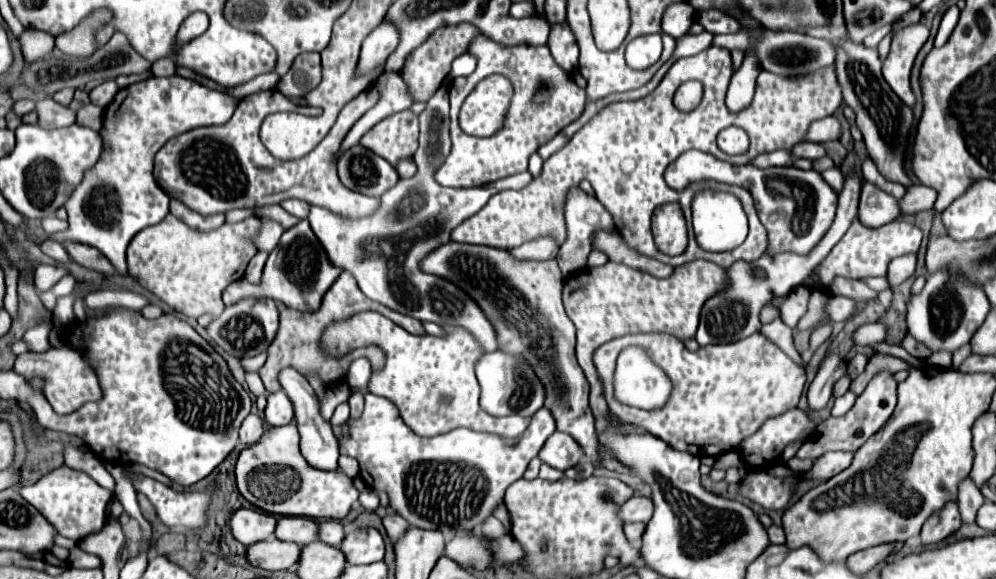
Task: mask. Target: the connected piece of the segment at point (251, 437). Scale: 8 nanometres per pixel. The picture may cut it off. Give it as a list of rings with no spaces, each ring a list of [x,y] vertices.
[[[255,413],[247,415],[247,419],[243,421],[243,425],[239,429],[239,441],[243,445],[257,443],[261,439],[261,435],[263,435],[263,427],[265,427],[265,423],[261,421],[259,415],[255,415]]]

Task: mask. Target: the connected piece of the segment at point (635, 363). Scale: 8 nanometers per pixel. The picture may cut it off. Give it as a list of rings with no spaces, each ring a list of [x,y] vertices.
[[[627,347],[619,355],[615,371],[617,401],[641,409],[657,409],[665,405],[669,391],[669,377],[647,357],[641,347]]]

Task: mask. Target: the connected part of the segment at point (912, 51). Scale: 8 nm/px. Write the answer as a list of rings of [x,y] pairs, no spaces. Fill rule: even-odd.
[[[913,23],[891,31],[891,35],[890,51],[883,61],[883,78],[905,105],[913,107],[915,97],[909,87],[909,75],[919,49],[929,37],[929,29],[923,23]]]

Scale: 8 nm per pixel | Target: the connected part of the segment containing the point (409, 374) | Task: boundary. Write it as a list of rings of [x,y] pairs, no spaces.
[[[367,311],[347,320],[334,322],[321,335],[321,347],[331,357],[341,357],[350,349],[377,345],[387,353],[387,365],[381,373],[373,373],[369,391],[395,403],[401,419],[419,435],[431,437],[447,433],[457,427],[495,433],[503,437],[517,437],[529,425],[527,417],[509,415],[505,419],[493,417],[479,407],[479,383],[475,377],[475,361],[483,355],[477,341],[457,327],[447,327],[447,337],[411,335],[377,312]]]

